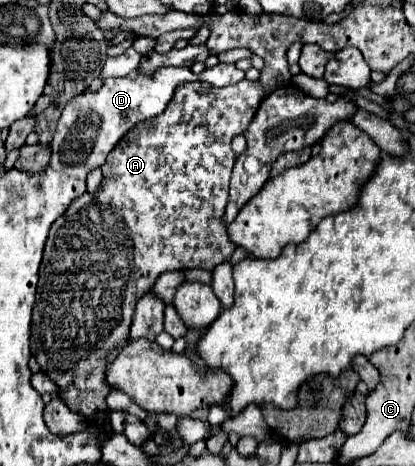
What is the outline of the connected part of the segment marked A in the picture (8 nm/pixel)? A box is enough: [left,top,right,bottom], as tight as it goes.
[31,79,263,421]

